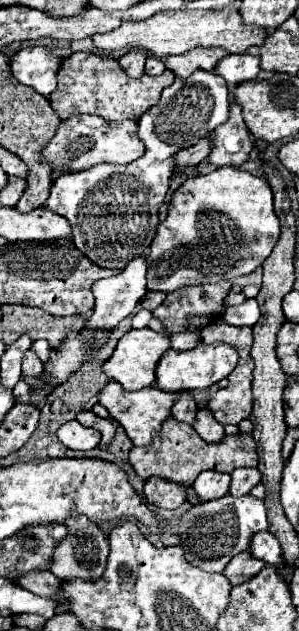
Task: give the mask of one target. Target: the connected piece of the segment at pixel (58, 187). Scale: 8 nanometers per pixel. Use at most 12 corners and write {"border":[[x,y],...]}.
{"border":[[195,72],[139,120],[145,154],[61,174],[47,208],[101,268],[145,254],[175,154],[229,116]]}

